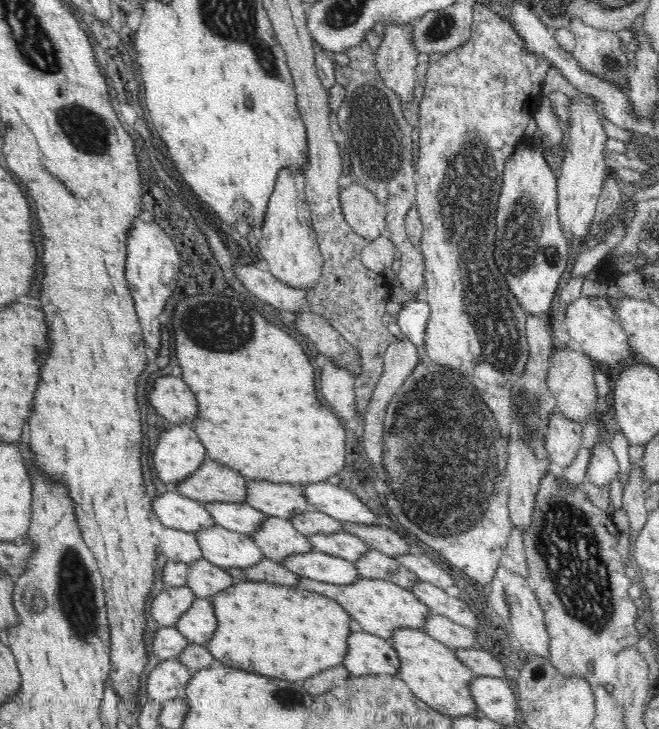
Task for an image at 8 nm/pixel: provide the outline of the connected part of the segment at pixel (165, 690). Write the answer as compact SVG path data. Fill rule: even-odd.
M175 658L160 661L146 680L150 699L169 701L184 695L192 671Z

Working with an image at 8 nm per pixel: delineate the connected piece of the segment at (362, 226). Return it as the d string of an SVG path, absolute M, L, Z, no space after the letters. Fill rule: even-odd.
M358 182L340 188L340 206L354 232L366 240L385 234L387 207L366 186Z

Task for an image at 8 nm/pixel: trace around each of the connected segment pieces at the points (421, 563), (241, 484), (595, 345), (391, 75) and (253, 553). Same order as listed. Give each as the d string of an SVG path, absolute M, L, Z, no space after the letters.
M406 553L396 558L408 570L411 570L418 576L420 581L432 583L434 586L439 586L445 589L447 586L454 584L450 573L446 573L439 564L432 562L426 555L414 555Z
M206 458L204 464L173 490L200 503L244 503L248 479L238 471Z
M580 296L568 304L565 314L563 329L570 335L574 346L604 370L610 366L616 366L618 362L632 355L628 336L620 327L613 301L609 297Z
M386 22L384 25L386 25L385 35L379 49L375 52L375 65L384 84L397 94L402 106L405 106L414 98L414 68L416 68L416 58L418 58L419 54L412 42L412 23L387 24Z
M220 525L200 529L195 535L203 558L221 569L251 567L265 558L250 536Z

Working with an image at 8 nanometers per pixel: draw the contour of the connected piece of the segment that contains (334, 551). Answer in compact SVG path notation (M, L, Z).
M344 530L337 533L313 534L309 541L314 551L330 556L338 556L344 560L358 562L370 547L357 536Z

